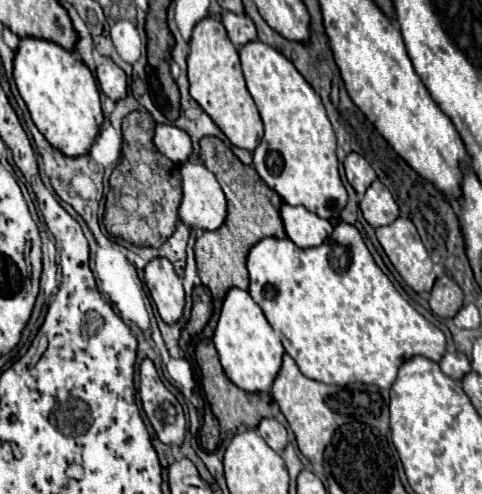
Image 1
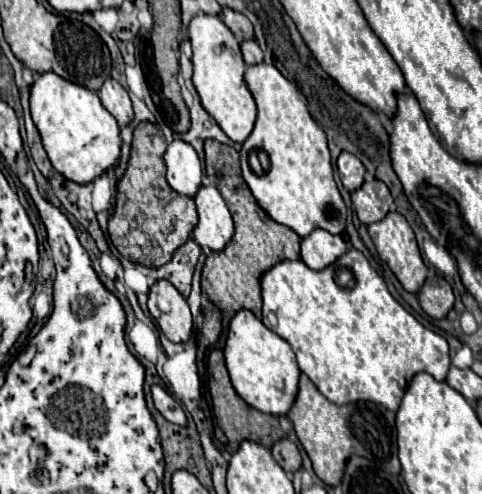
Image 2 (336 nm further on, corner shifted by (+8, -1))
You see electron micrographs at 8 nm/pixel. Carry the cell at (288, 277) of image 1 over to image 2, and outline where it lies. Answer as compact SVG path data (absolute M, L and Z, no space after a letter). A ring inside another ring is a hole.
M348 248L334 264L330 264L330 266L326 266L326 268L322 268L322 270L310 270L302 260L282 260L282 262L278 262L276 266L272 266L270 270L266 270L266 272L262 274L262 282L260 282L260 284L262 284L262 322L264 322L272 332L276 332L280 338L284 338L284 340L292 346L292 350L296 352L300 370L302 370L302 372L314 382L314 386L316 386L330 402L334 402L334 404L348 404L348 402L368 400L368 402L382 404L384 408L396 412L398 406L400 406L400 400L402 400L402 396L404 396L404 392L406 392L406 386L408 386L408 382L412 380L414 374L418 374L418 372L428 372L428 374L432 374L436 380L444 380L446 374L448 374L450 356L448 356L448 342L446 342L446 338L440 336L440 334L436 334L436 332L432 332L432 330L428 330L428 328L424 328L410 312L406 312L406 310L394 300L394 296L388 292L388 286L386 286L386 282L382 280L382 276L380 276L376 270L372 270L372 266L370 266L370 262L366 260L366 256L364 256L360 250L356 250L356 248Z

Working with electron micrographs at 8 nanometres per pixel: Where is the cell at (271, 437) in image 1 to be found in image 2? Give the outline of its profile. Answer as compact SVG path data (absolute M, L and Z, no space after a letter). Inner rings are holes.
M288 438L278 440L270 450L272 450L274 460L276 460L276 462L286 470L286 472L296 472L296 470L300 468L300 464L302 464L300 452L298 452L296 444L290 442Z

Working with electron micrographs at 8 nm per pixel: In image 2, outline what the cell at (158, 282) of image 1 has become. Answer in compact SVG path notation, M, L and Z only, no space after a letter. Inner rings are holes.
M158 280L150 288L148 310L168 340L186 342L190 338L190 308L186 304L186 298L168 280Z

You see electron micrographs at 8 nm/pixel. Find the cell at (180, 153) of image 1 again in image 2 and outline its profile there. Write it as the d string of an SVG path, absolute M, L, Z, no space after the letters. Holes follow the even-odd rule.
M174 140L174 142L168 144L168 148L164 152L164 162L166 162L166 168L168 168L168 172L166 172L168 184L180 194L194 196L198 186L202 184L202 164L200 164L200 158L198 158L196 150L184 140Z

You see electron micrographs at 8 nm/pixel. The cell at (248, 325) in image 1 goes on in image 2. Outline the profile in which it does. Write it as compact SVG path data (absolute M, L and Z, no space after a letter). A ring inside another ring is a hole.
M240 310L228 326L224 358L228 366L228 374L234 390L256 410L266 414L286 414L294 402L298 390L300 368L296 364L294 350L290 344L268 330L260 318L256 318L250 310Z

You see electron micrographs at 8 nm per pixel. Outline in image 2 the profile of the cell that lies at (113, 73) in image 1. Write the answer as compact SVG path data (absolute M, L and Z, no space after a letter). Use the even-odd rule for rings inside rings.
M108 78L108 82L104 82L104 86L98 90L98 96L102 100L102 106L118 120L120 126L128 124L134 118L130 96L118 80Z

